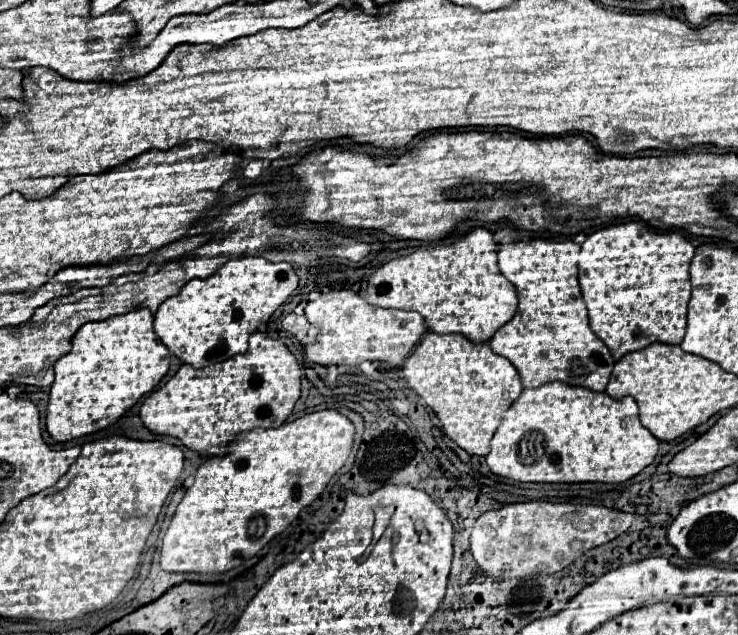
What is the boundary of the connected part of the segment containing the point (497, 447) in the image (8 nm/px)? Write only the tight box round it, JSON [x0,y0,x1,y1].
[486,382,658,482]

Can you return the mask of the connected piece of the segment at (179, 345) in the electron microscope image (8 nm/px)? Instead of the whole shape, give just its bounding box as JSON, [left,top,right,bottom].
[154,258,298,368]

